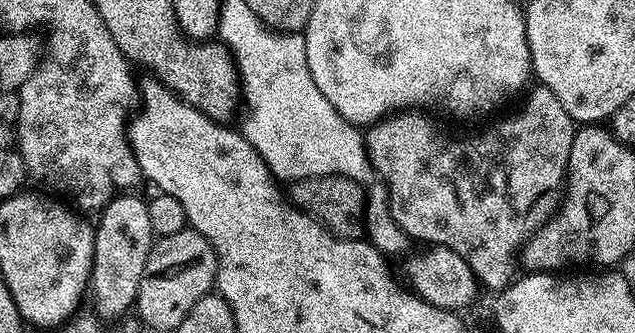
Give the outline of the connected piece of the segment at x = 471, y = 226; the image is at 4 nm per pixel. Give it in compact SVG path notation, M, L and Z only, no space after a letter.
M536 84L527 94L528 99L520 110L473 138L451 138L436 127L431 113L416 108L388 115L372 123L364 134L368 159L375 177L389 190L389 212L402 232L417 243L428 242L424 244L445 246L458 252L458 256L470 264L485 291L499 292L513 281L518 251L560 209L566 189L568 157L577 123L550 88Z

